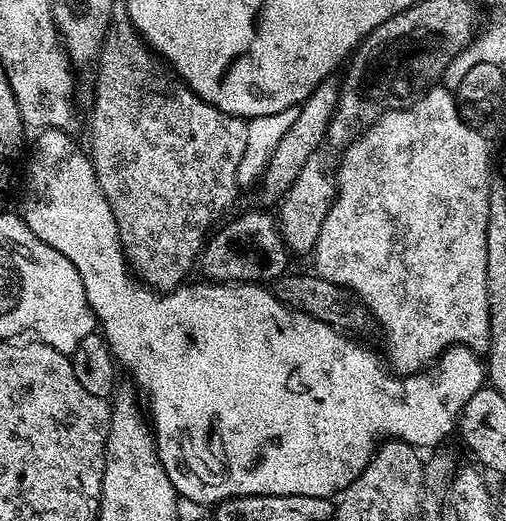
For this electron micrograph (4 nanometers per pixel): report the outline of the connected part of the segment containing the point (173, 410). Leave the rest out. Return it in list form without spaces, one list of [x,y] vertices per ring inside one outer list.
[[[56,127],[41,130],[37,135],[40,136],[32,147],[32,160],[28,163],[28,176],[24,179],[24,211],[22,210],[24,224],[39,239],[46,241],[46,245],[58,249],[58,253],[62,253],[62,257],[66,257],[66,261],[70,261],[70,265],[78,269],[82,285],[86,289],[86,301],[92,307],[99,330],[109,349],[112,350],[113,359],[121,368],[128,367],[129,373],[136,378],[137,385],[148,394],[147,410],[150,412],[150,426],[154,432],[156,452],[166,469],[166,477],[170,477],[181,500],[189,499],[192,503],[215,505],[239,495],[301,495],[332,499],[337,493],[345,491],[362,473],[362,469],[366,469],[376,448],[385,441],[409,443],[417,449],[439,448],[443,444],[440,442],[451,431],[453,434],[457,430],[466,401],[470,401],[470,397],[474,397],[474,393],[478,393],[478,389],[485,386],[485,360],[470,347],[448,347],[435,363],[425,367],[424,370],[417,371],[414,375],[397,377],[385,366],[377,352],[376,356],[374,352],[367,351],[362,344],[355,343],[352,340],[355,338],[306,313],[292,312],[267,286],[260,283],[189,282],[187,285],[163,293],[145,287],[132,274],[128,261],[124,258],[124,246],[120,244],[120,234],[117,233],[116,224],[112,221],[112,210],[98,185],[98,177],[94,173],[92,160],[86,154],[85,148],[83,151],[71,139],[68,131],[60,131]]]

